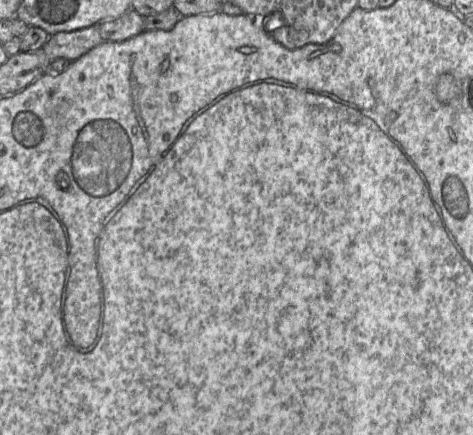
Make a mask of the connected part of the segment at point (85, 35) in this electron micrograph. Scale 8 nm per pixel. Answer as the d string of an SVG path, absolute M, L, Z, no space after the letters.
M93 25L49 35L42 49L50 61L57 58L74 61L102 42L98 25Z

